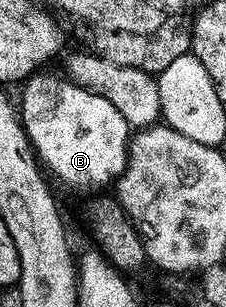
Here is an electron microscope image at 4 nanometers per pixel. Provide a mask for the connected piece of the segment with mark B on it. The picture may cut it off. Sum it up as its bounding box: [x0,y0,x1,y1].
[19,72,131,190]

